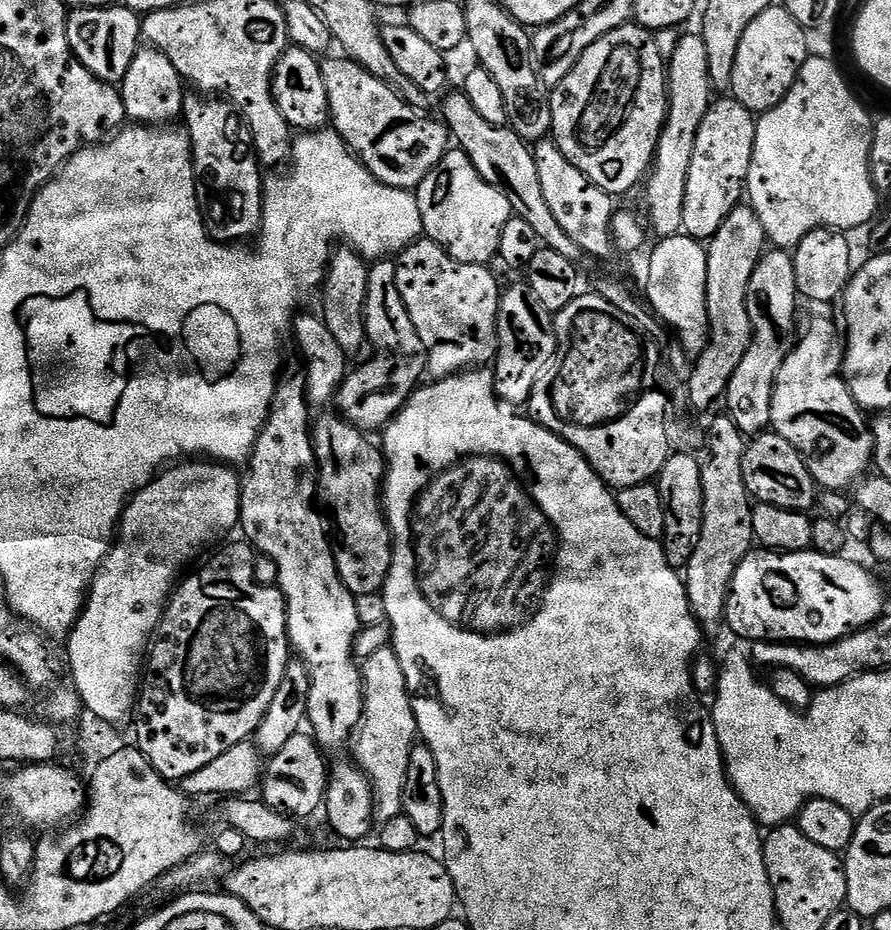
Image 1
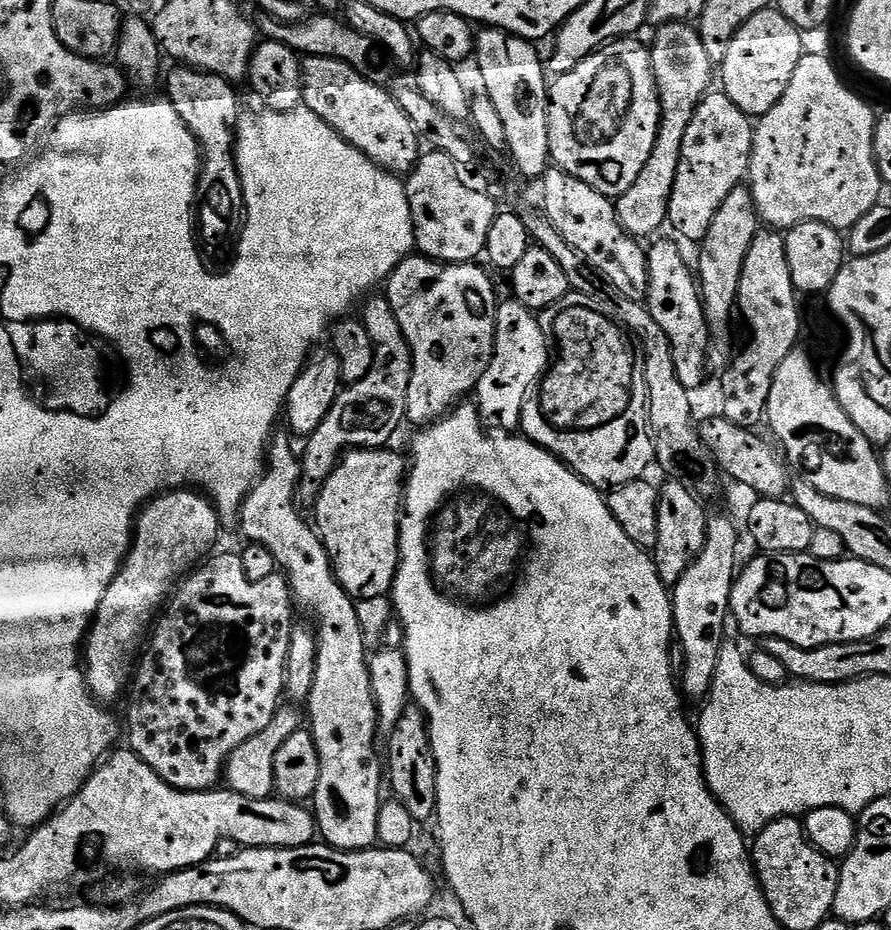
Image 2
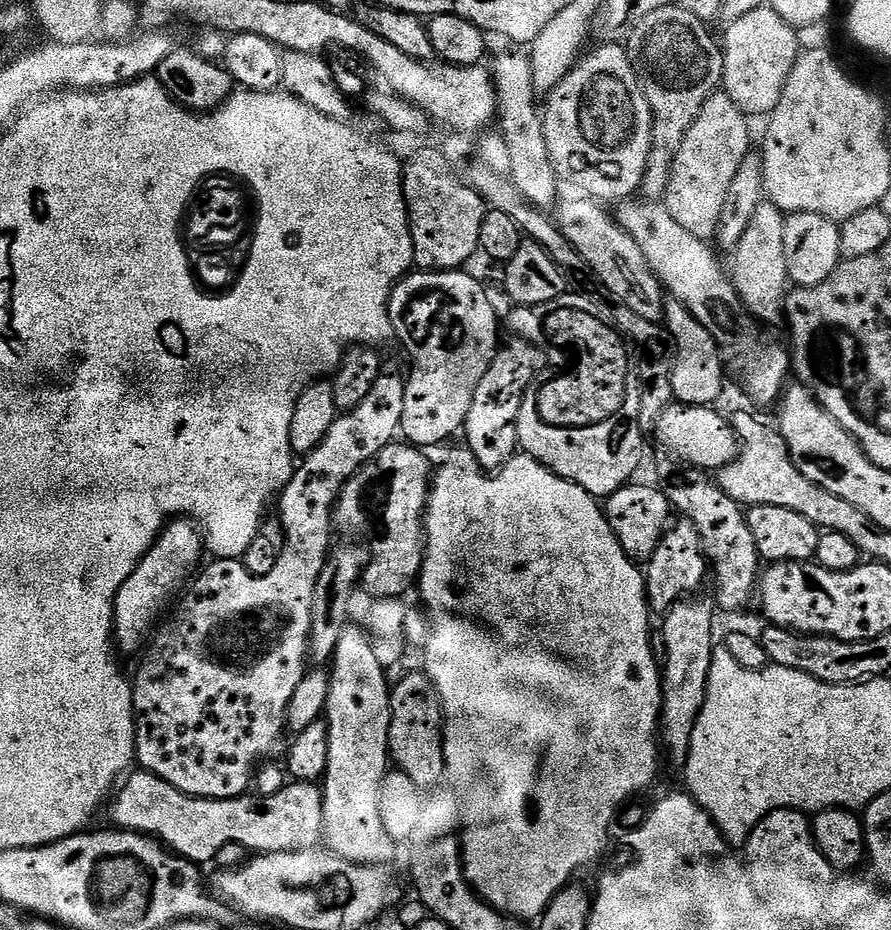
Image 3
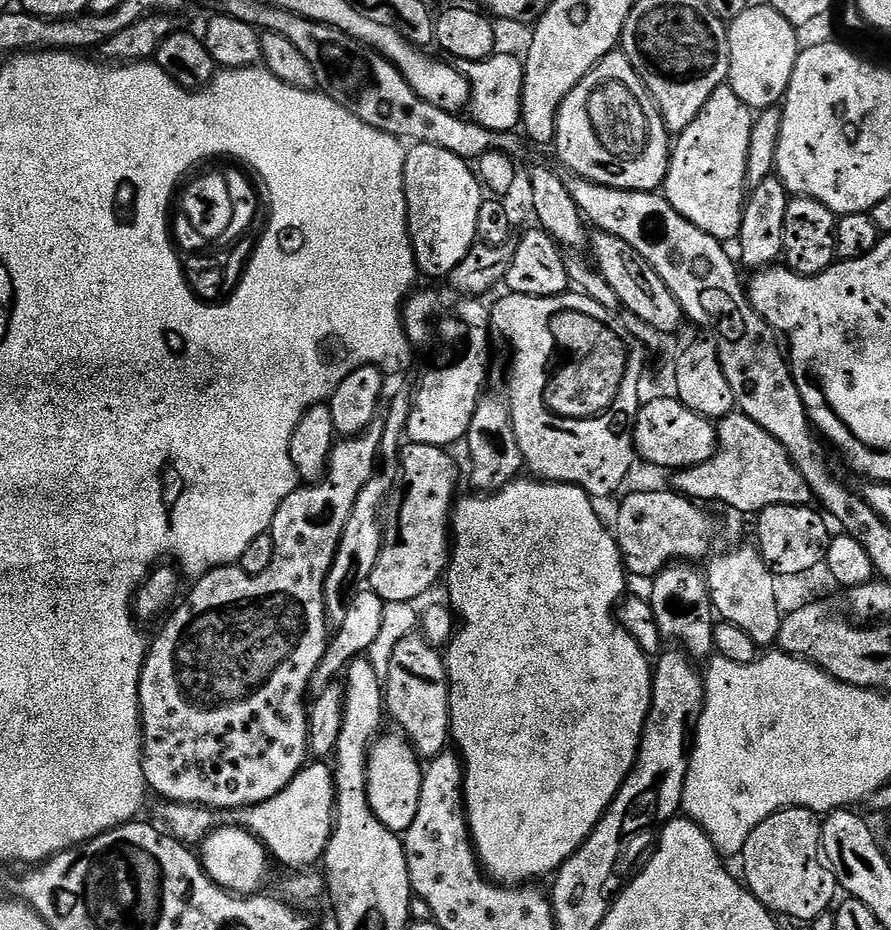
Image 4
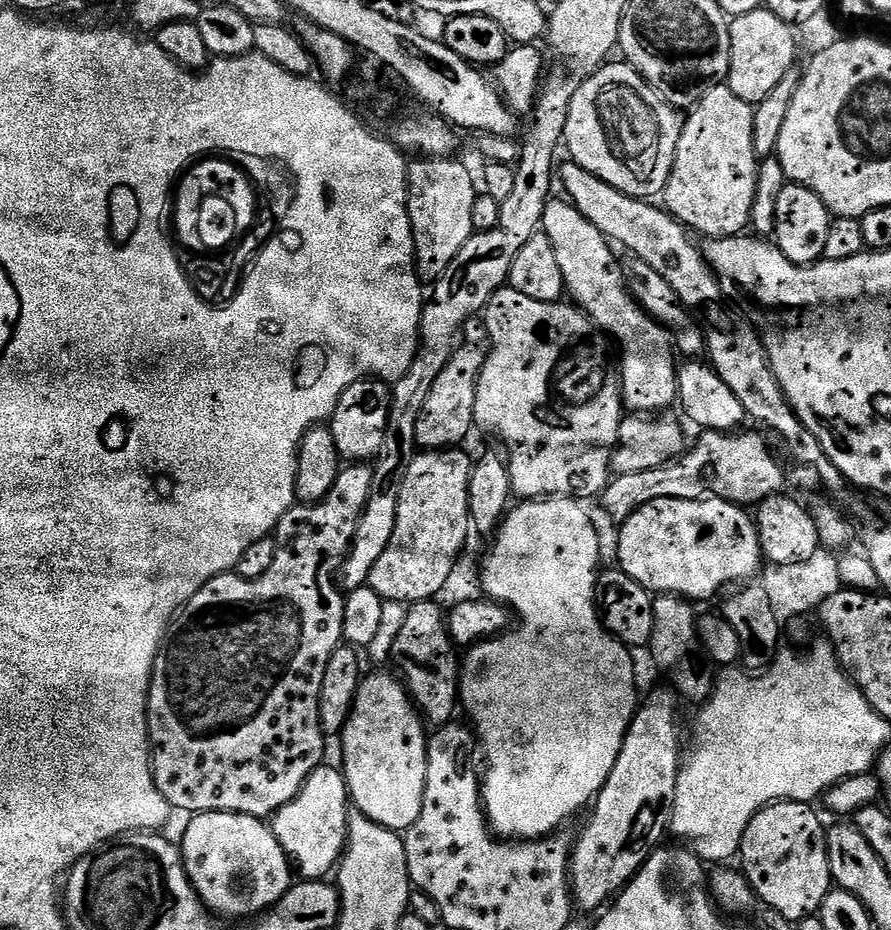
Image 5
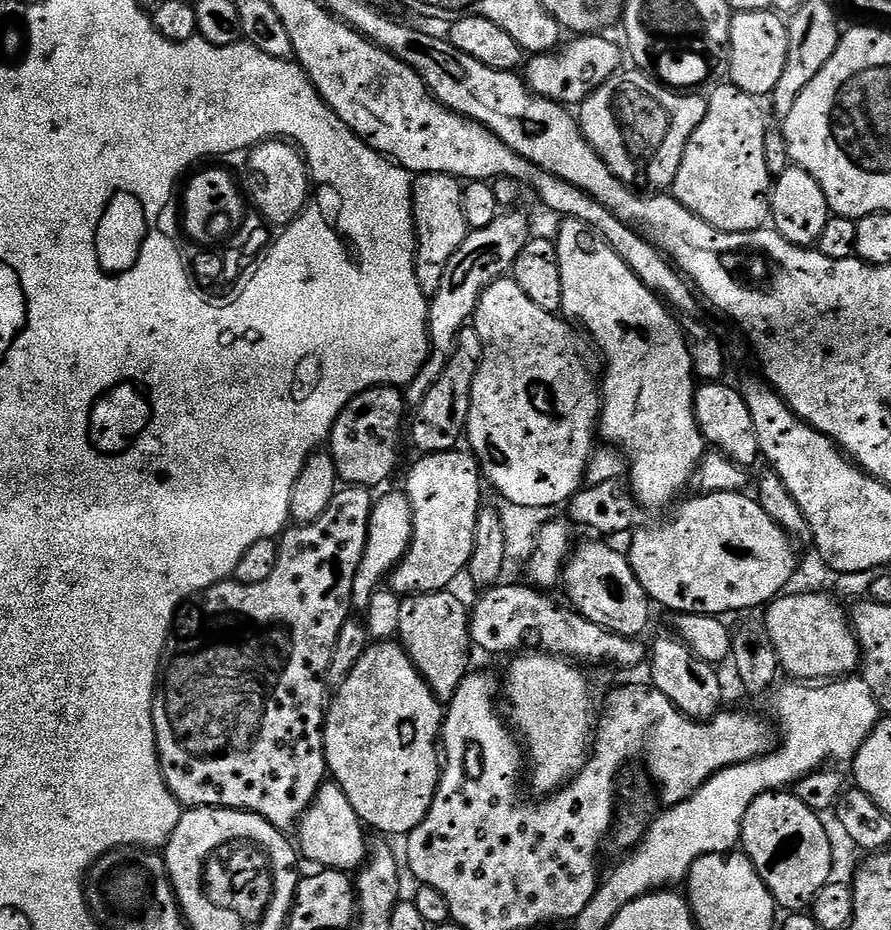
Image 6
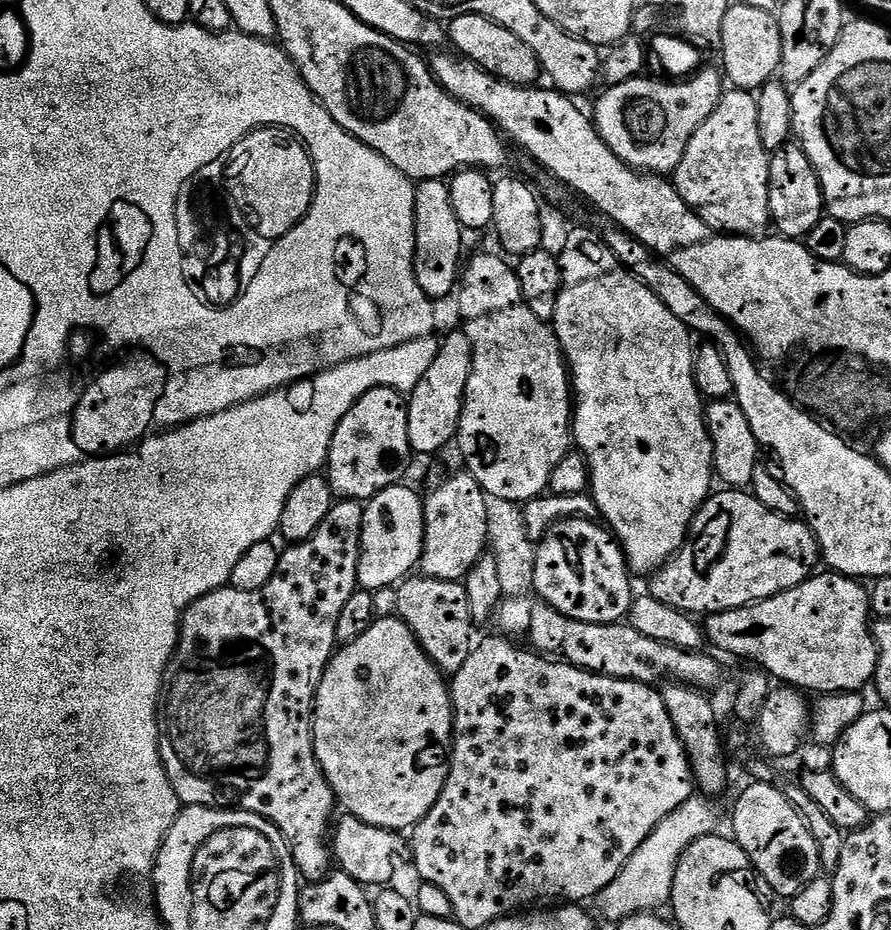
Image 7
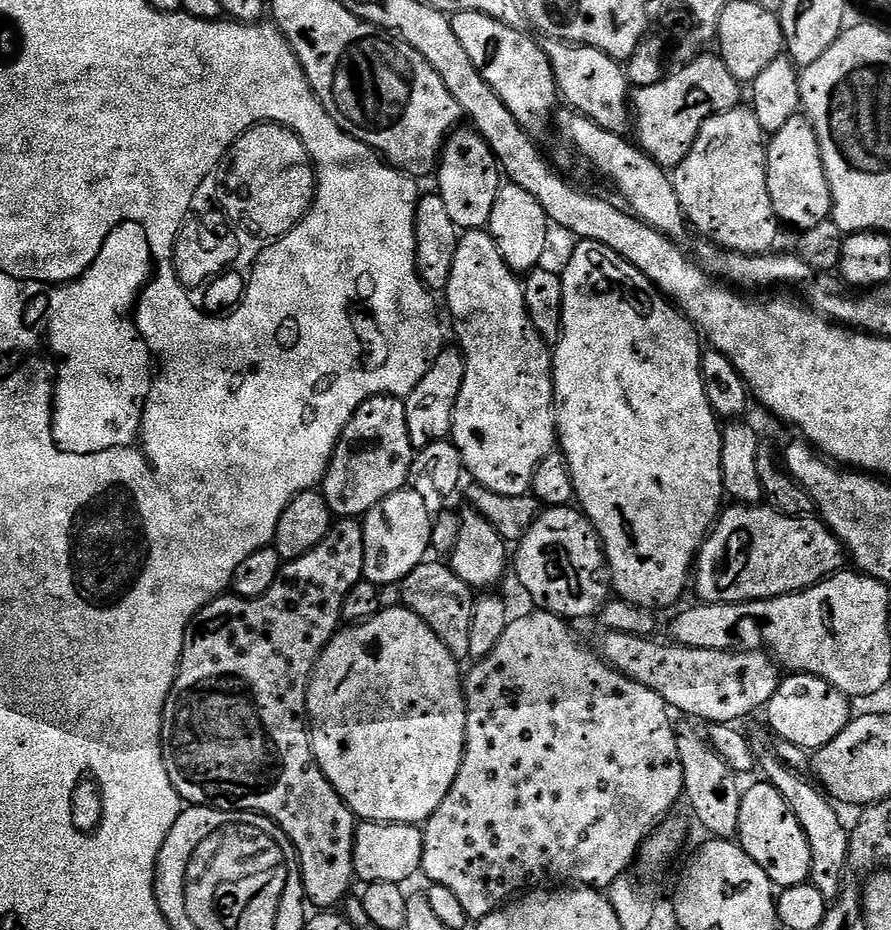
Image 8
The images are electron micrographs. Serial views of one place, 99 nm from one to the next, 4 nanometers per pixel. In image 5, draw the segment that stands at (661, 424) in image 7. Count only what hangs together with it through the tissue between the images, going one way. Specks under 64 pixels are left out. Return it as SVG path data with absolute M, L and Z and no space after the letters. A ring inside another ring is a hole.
M552 198L545 206L542 232L548 235L550 242L553 243L554 255L558 258L567 295L571 297L576 307L581 308L596 323L597 328L607 333L615 343L616 340L620 343L620 348L624 351L624 361L619 361L618 367L620 382L624 385L625 405L636 414L663 413L678 400L678 363L676 364L674 345L662 325L636 303L636 298L626 283L625 269L616 261L616 256L612 253L613 245L608 237L598 230L598 226L591 224L567 199L559 199Z

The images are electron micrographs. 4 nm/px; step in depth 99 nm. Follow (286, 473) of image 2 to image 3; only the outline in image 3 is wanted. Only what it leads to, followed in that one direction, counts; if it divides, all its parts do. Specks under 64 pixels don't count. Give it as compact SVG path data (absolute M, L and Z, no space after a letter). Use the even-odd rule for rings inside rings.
M349 626L342 634L342 638L338 642L338 650L332 656L330 665L331 680L329 682L329 698L326 709L326 719L328 721L328 737L330 738L330 758L326 766L326 774L322 781L322 791L324 793L324 801L322 802L322 818L324 819L324 834L322 844L329 852L333 852L336 856L340 856L344 860L349 860L355 864L383 864L391 865L392 859L396 856L397 841L390 838L390 834L386 834L386 826L382 826L382 818L378 811L378 794L382 790L382 782L390 771L390 753L388 750L388 739L390 738L390 680L387 680L386 670L378 664L377 656L371 649L369 635L363 627Z

